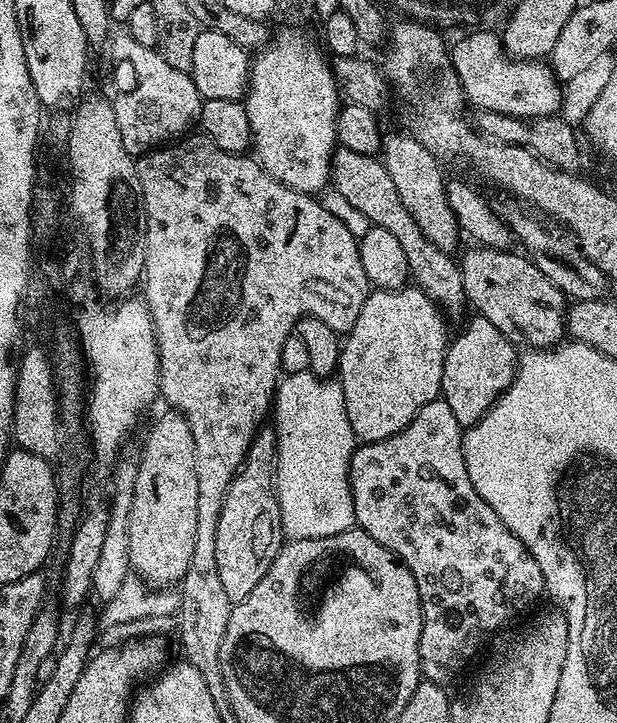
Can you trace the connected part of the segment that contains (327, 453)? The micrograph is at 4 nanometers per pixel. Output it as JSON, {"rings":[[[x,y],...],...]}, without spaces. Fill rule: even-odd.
{"rings":[[[311,370],[299,372],[298,374],[287,374],[277,383],[274,393],[274,431],[276,433],[276,474],[274,483],[276,485],[276,497],[280,507],[280,524],[284,527],[284,534],[288,540],[305,540],[306,538],[326,538],[330,534],[342,534],[346,529],[356,524],[354,514],[354,502],[350,494],[350,482],[348,481],[348,471],[352,461],[352,453],[358,447],[356,436],[352,433],[350,418],[346,414],[346,402],[344,401],[344,391],[339,379],[315,376]]]}

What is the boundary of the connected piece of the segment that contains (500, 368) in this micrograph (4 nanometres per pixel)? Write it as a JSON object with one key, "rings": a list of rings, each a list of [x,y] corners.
{"rings":[[[473,315],[473,320],[451,337],[444,353],[440,396],[450,406],[461,429],[467,430],[481,420],[502,393],[512,385],[518,367],[517,345],[510,343],[506,334],[485,316]]]}

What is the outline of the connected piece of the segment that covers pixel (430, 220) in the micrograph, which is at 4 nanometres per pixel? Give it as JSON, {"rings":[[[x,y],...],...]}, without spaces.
{"rings":[[[395,131],[383,137],[382,159],[394,186],[398,186],[398,198],[402,198],[402,206],[406,206],[410,214],[414,214],[418,230],[422,230],[422,234],[426,234],[426,238],[430,238],[434,246],[438,246],[443,252],[455,253],[456,243],[462,240],[462,233],[454,210],[450,208],[446,176],[440,173],[441,161],[407,132]]]}

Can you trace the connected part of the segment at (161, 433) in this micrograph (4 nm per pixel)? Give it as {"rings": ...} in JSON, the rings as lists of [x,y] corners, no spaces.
{"rings":[[[164,410],[164,413],[153,422],[144,436],[144,449],[139,449],[138,478],[134,478],[134,494],[130,507],[128,522],[128,563],[131,571],[149,586],[176,586],[186,574],[186,566],[190,566],[190,558],[194,554],[194,530],[198,530],[198,474],[194,471],[194,434],[190,434],[190,424],[180,412]]]}

